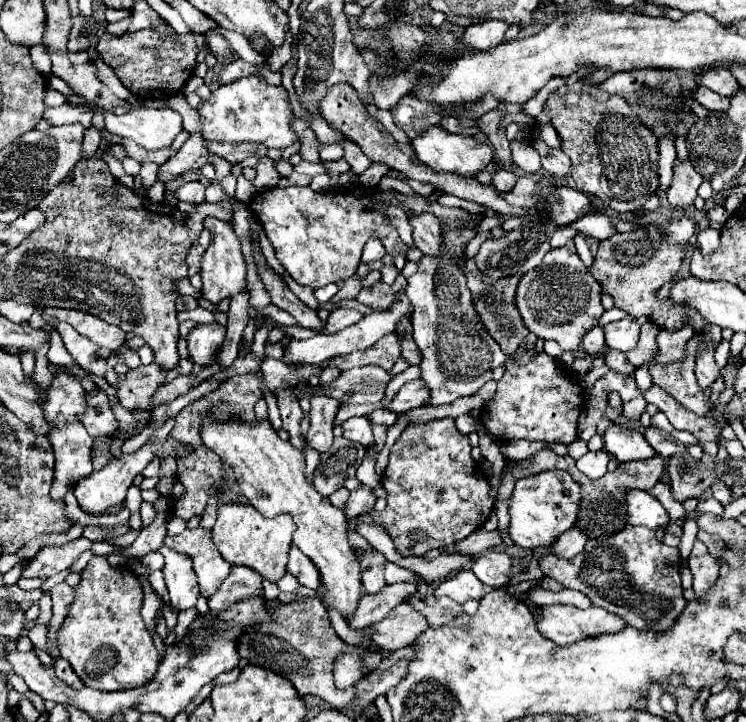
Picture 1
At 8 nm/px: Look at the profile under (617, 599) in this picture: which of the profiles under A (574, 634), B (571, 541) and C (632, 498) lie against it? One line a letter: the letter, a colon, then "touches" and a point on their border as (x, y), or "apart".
A: touches (610, 612)
B: touches (574, 556)
C: touches (641, 525)

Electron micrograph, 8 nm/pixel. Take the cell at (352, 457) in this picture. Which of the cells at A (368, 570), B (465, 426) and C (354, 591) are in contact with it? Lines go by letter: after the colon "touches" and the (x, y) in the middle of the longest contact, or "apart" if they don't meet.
A: apart
B: apart
C: touches (317, 491)

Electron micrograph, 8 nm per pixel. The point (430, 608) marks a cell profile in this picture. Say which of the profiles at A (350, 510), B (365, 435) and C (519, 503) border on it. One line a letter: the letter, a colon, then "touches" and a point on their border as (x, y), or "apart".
A: apart
B: apart
C: apart

